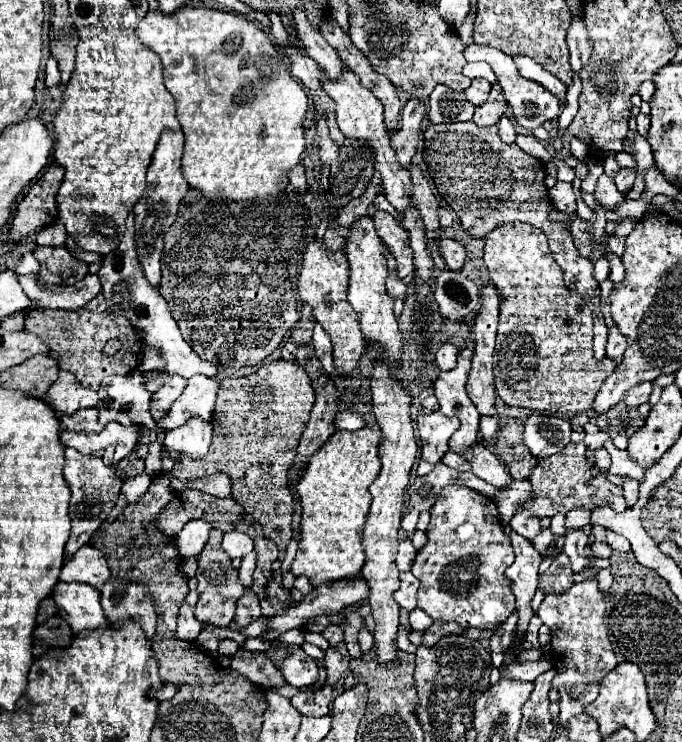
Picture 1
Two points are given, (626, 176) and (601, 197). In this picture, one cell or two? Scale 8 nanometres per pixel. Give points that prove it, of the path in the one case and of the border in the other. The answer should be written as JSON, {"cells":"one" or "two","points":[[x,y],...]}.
{"cells":"two","points":[[613,179],[614,183],[616,184],[616,189],[620,191],[621,194],[624,195]]}

